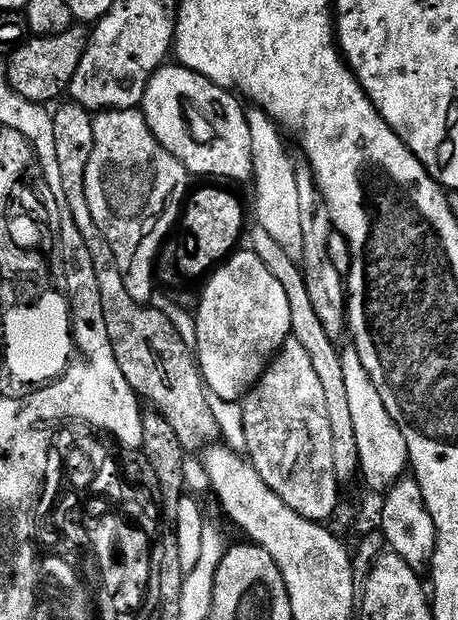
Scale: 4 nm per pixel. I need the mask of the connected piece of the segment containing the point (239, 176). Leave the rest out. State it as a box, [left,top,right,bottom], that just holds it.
[143,64,253,182]

